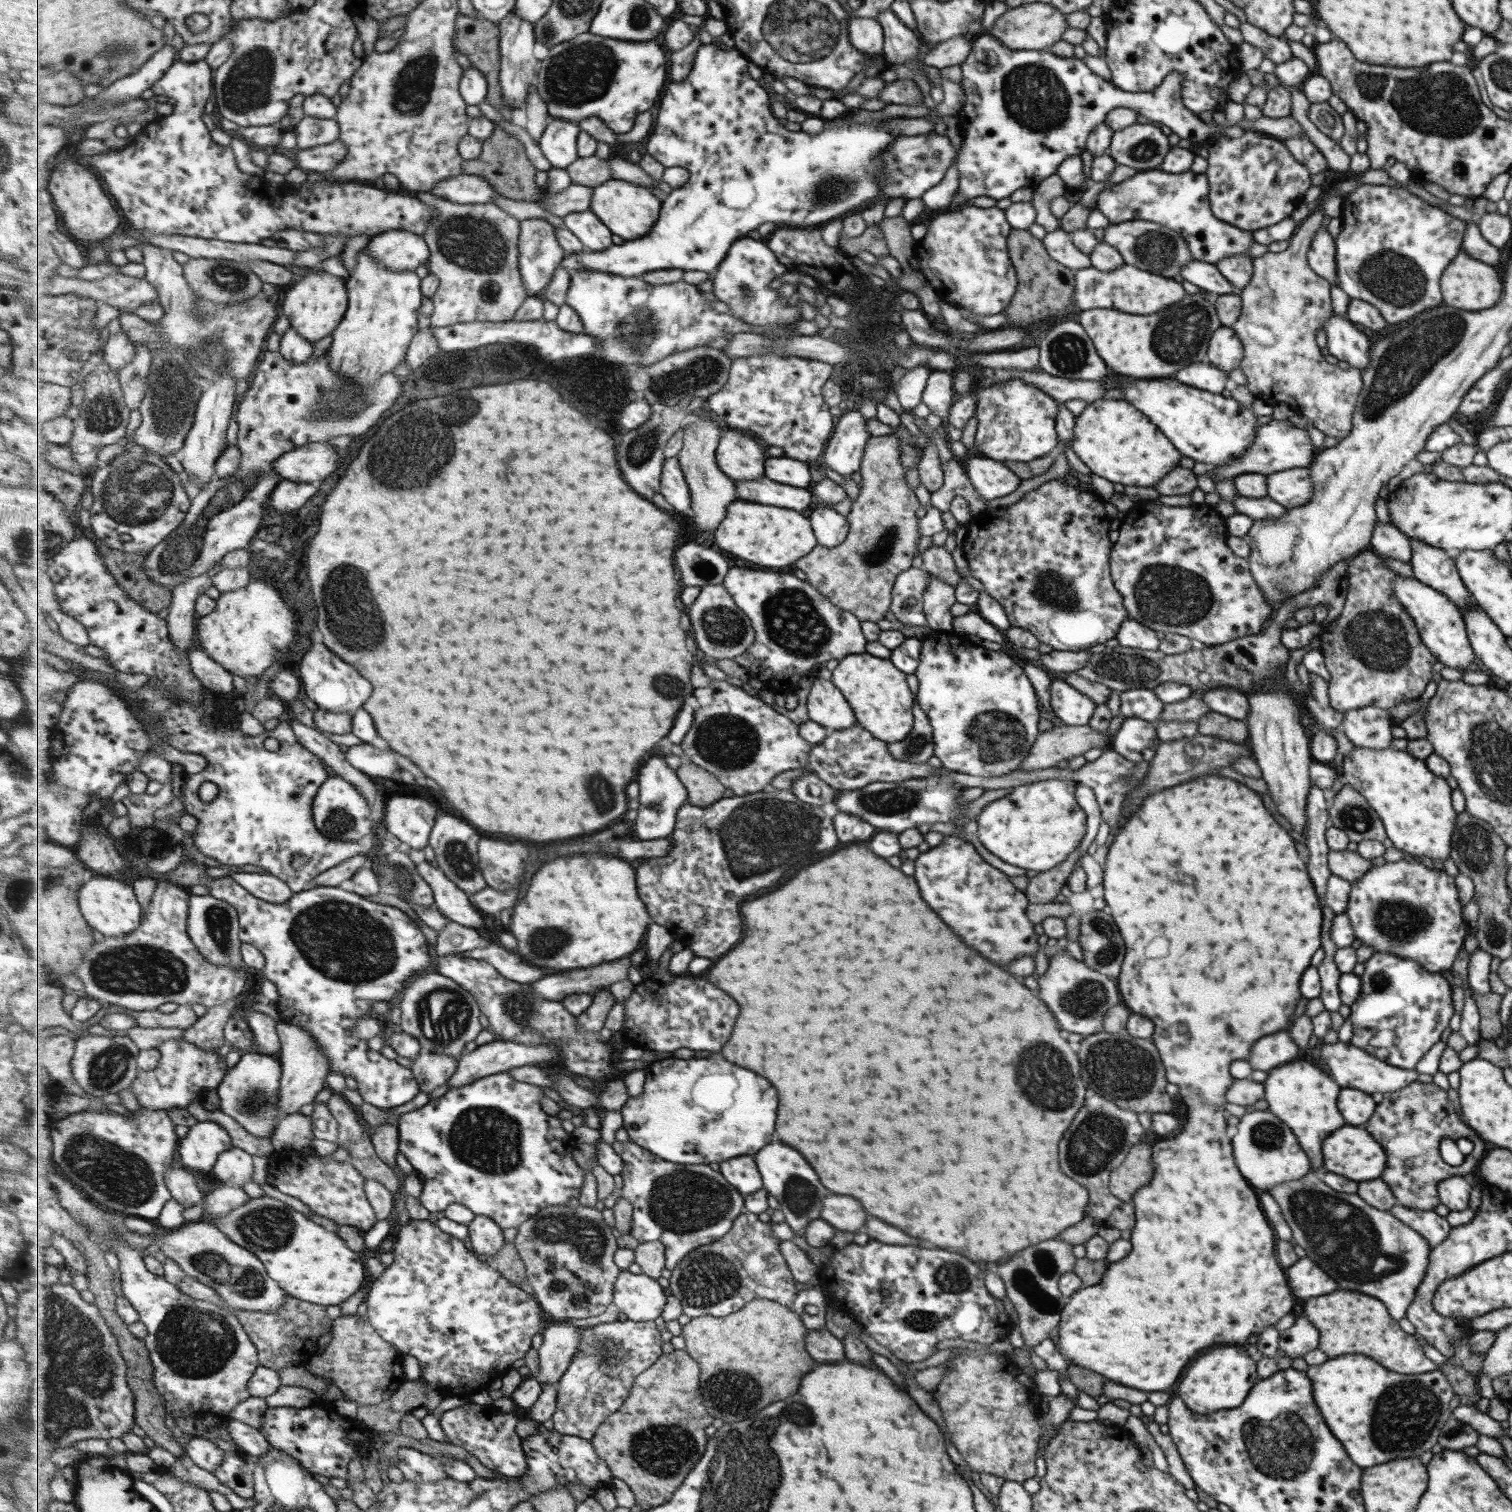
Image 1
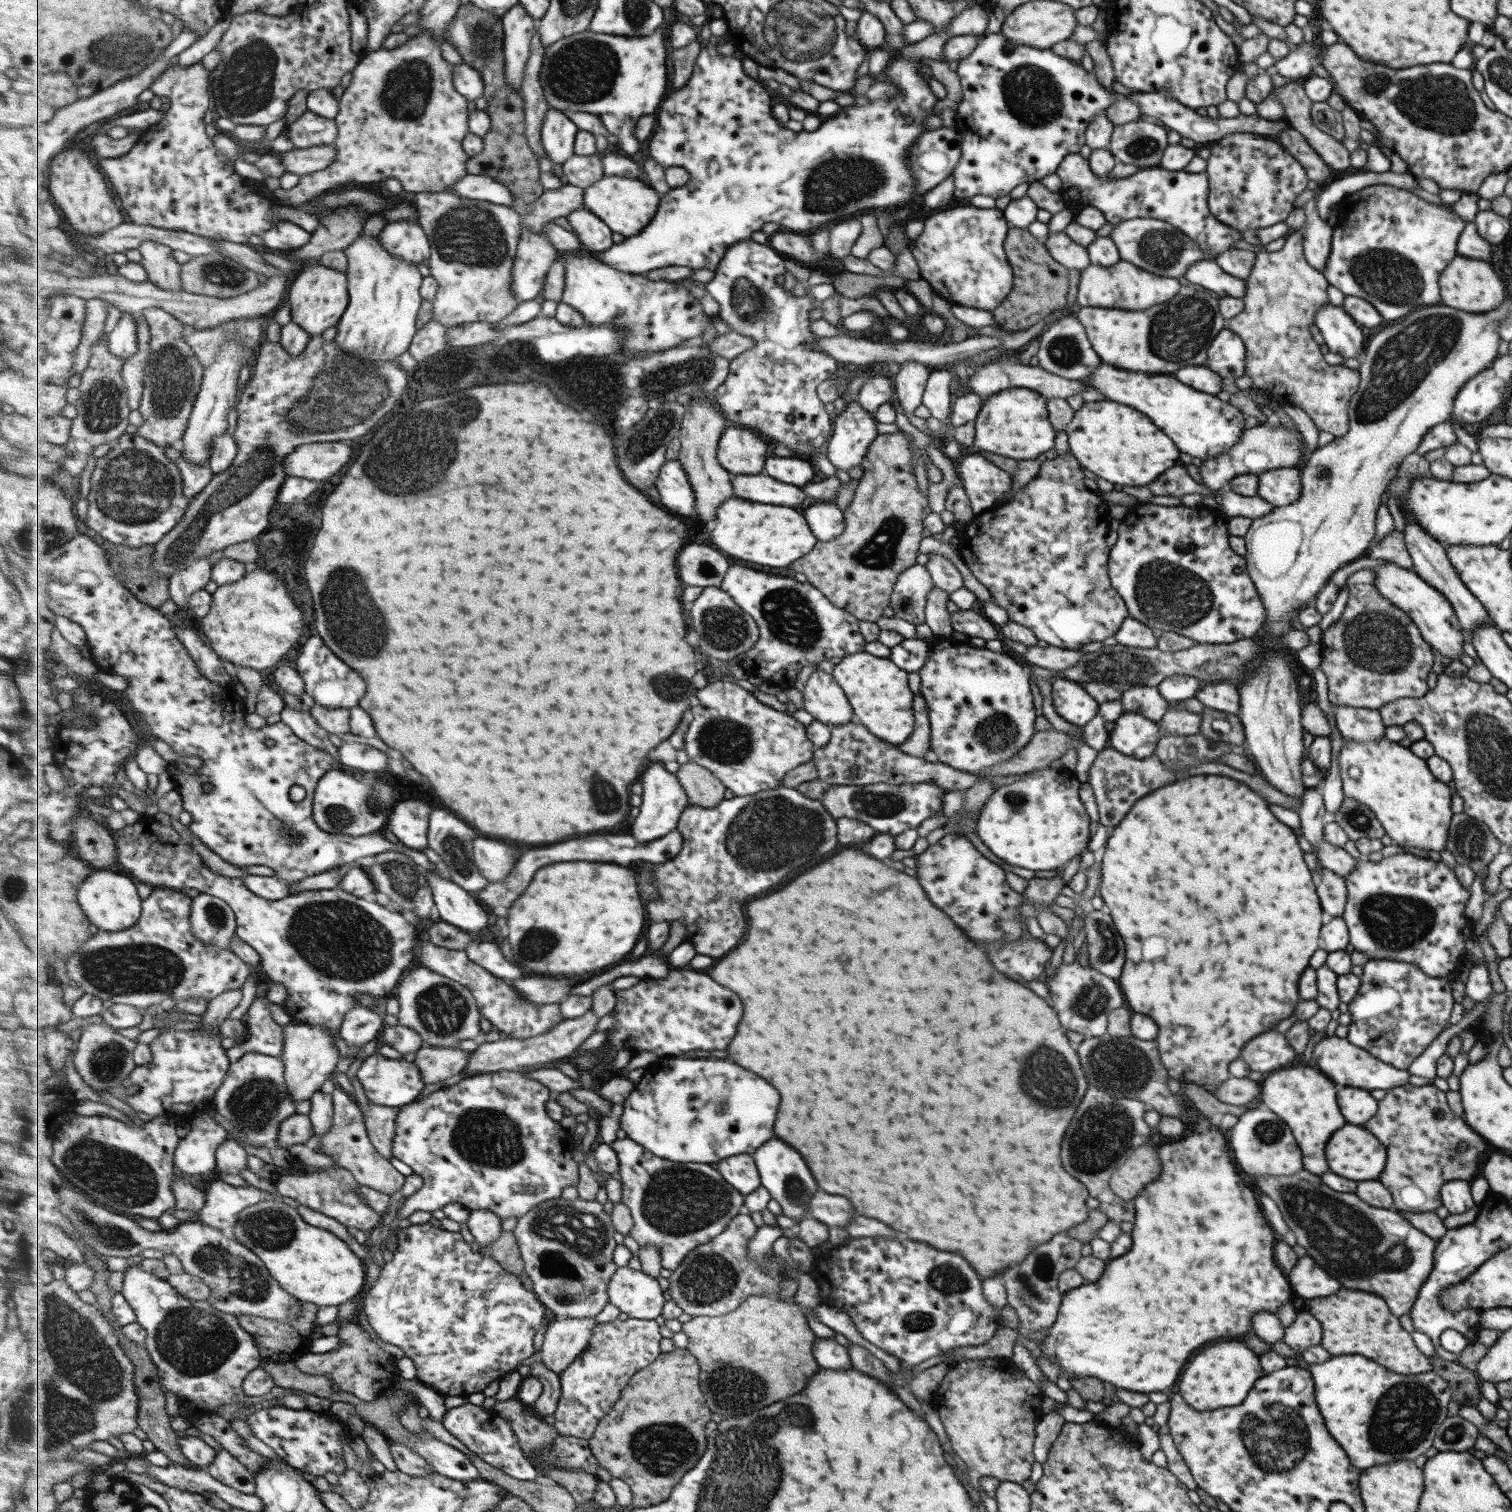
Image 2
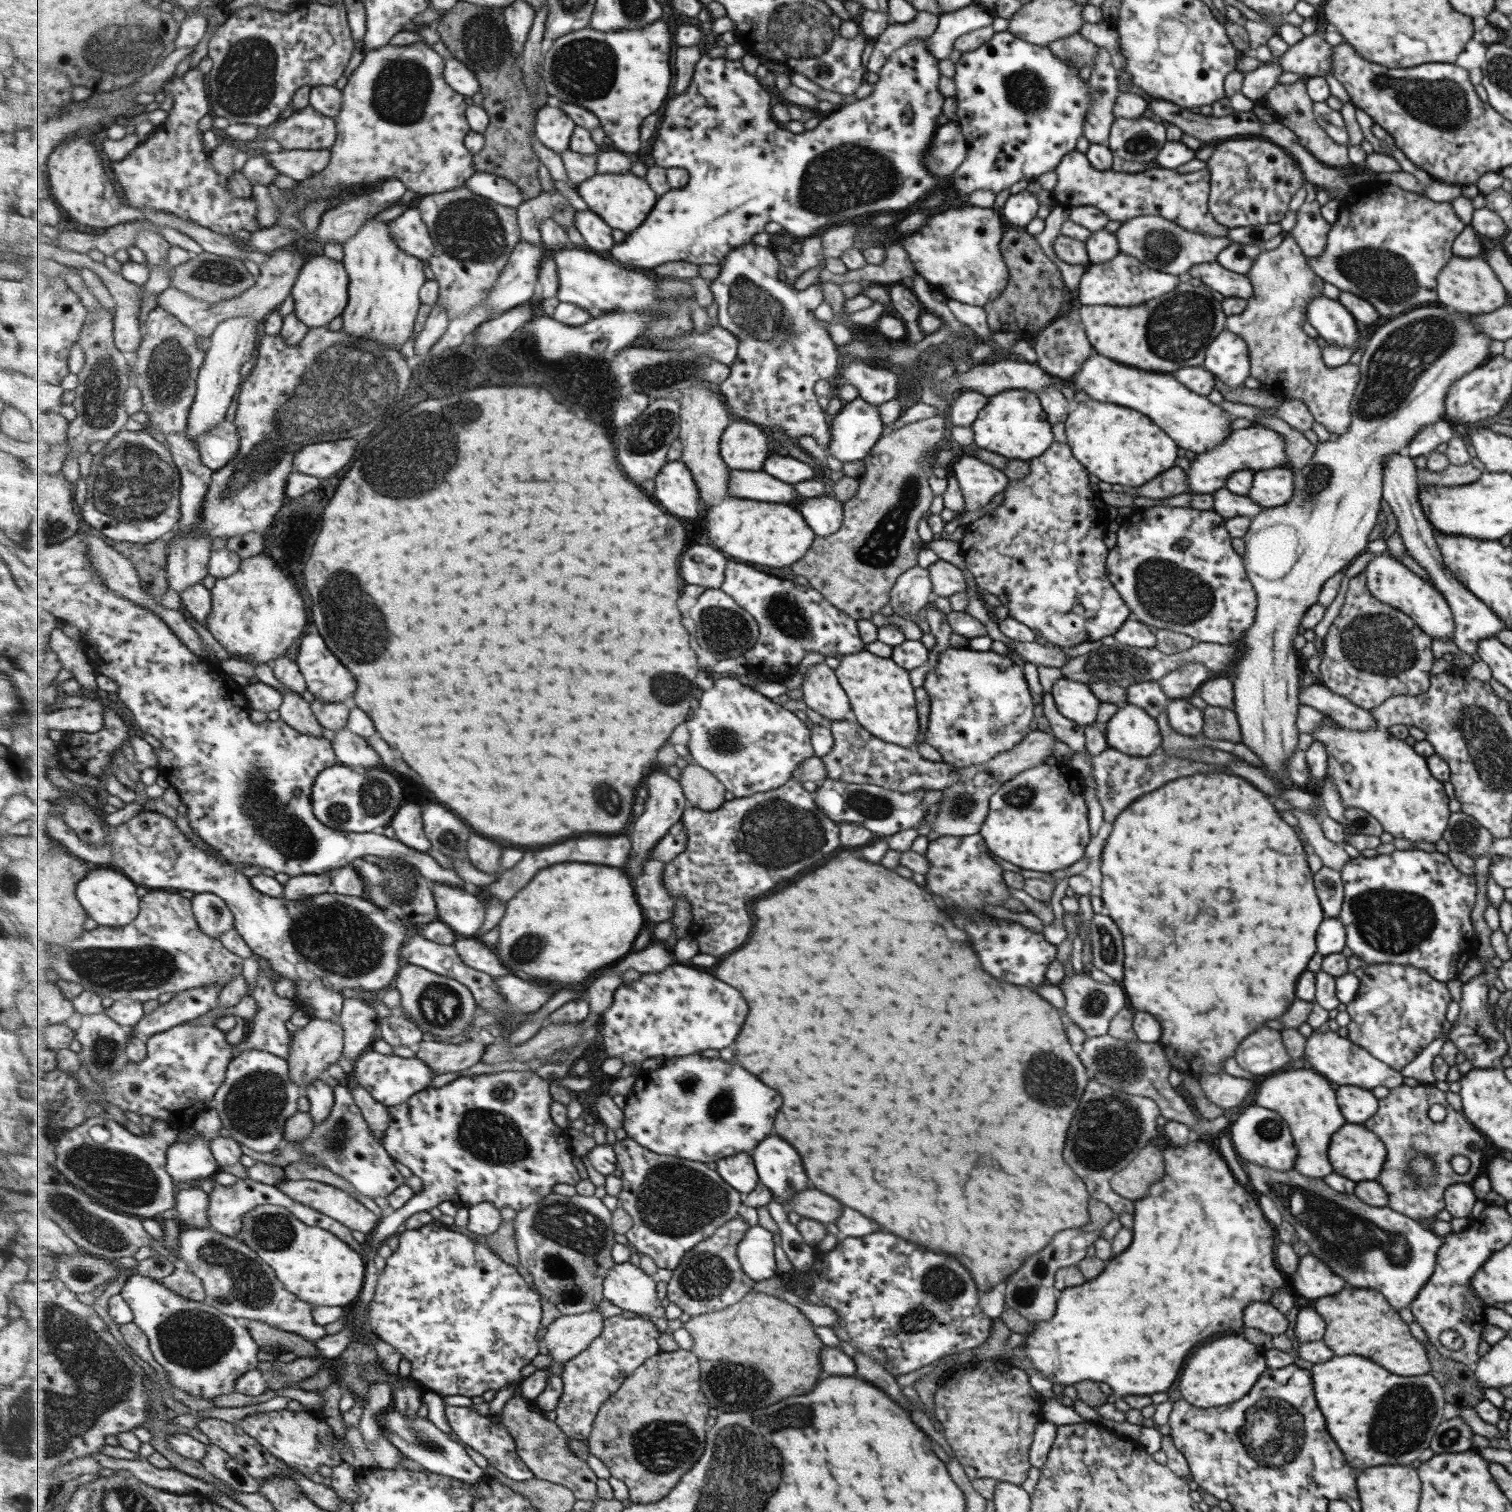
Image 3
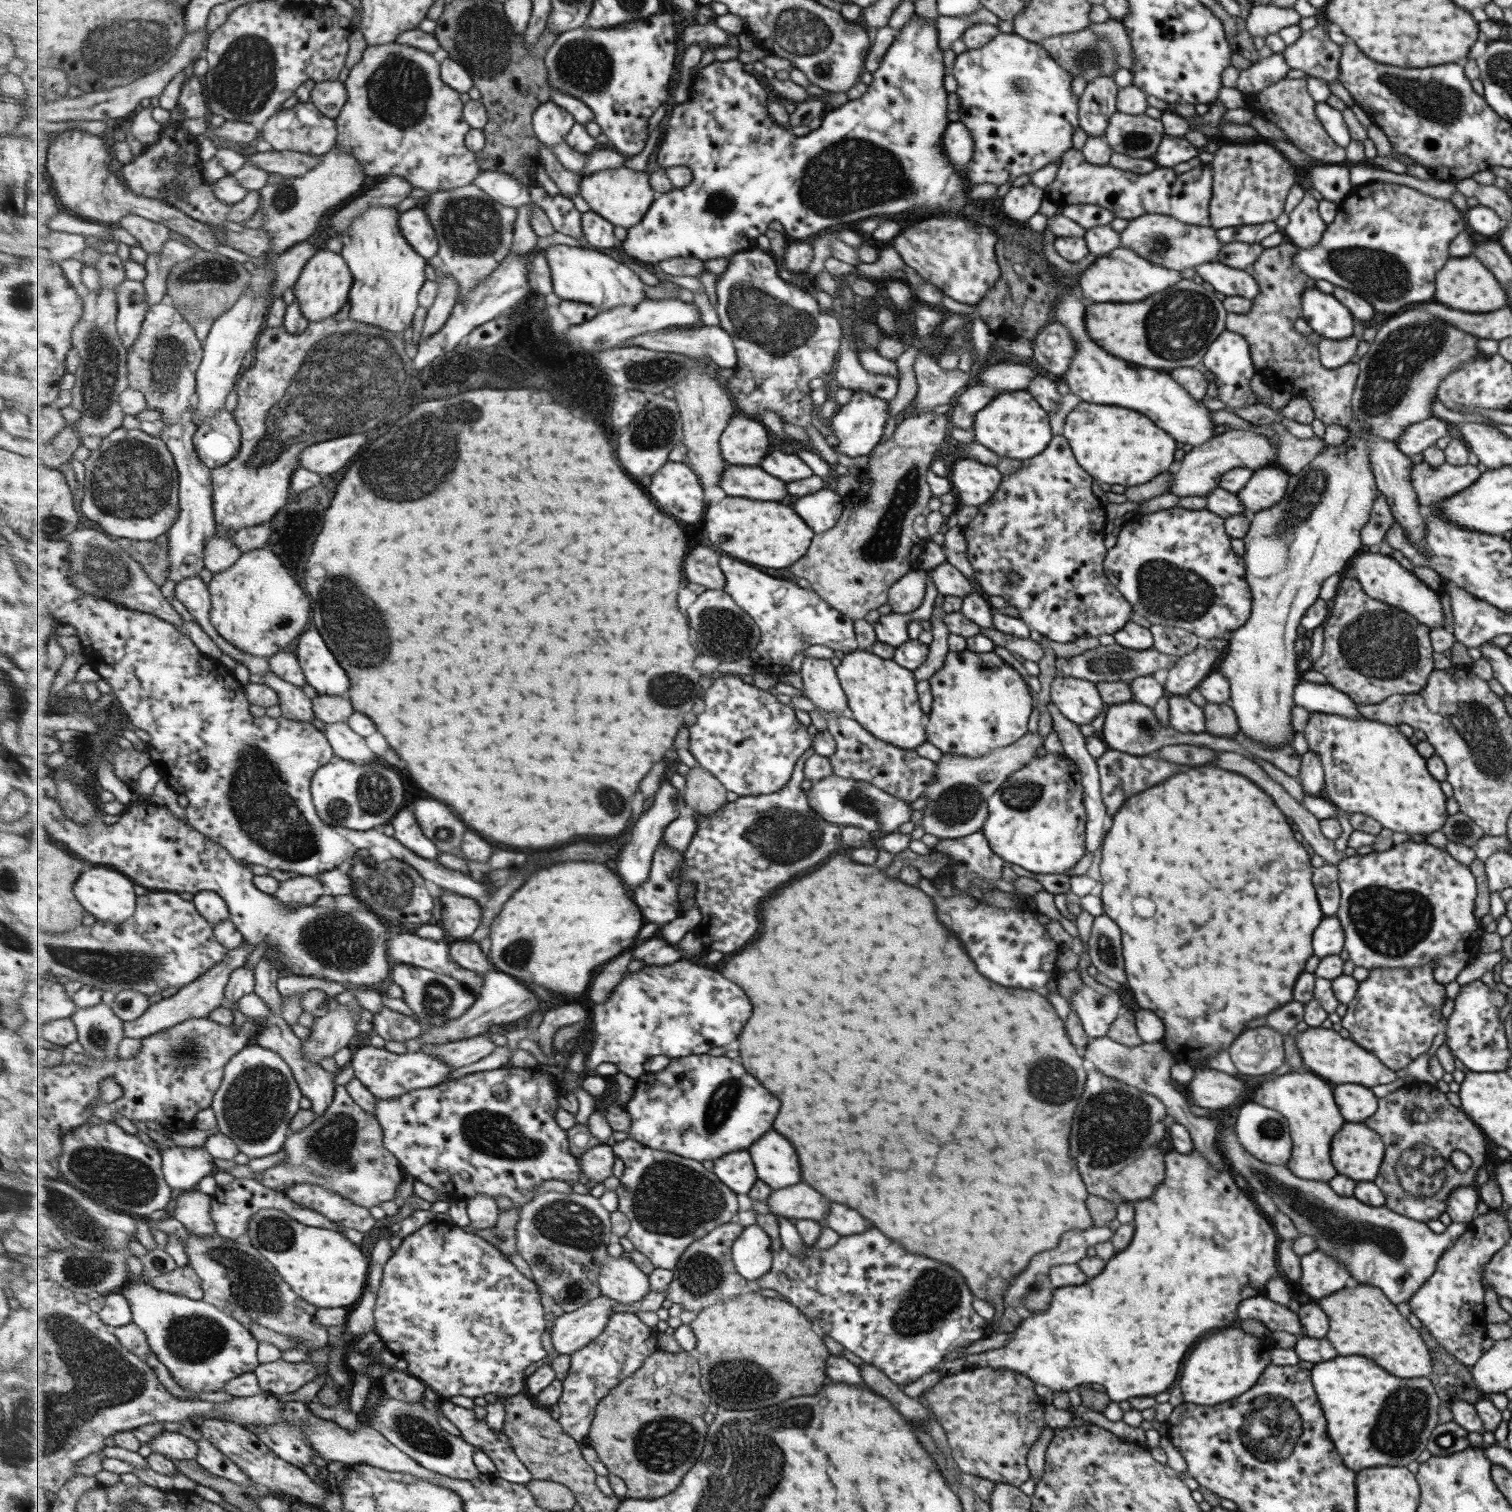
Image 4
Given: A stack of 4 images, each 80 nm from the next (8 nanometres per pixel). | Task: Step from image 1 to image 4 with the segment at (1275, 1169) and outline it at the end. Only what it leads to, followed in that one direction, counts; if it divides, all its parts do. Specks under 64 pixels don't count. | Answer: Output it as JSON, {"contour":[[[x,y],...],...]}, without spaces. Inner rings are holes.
{"contour":[[[1248,1101],[1241,1105],[1235,1114],[1233,1124],[1237,1142],[1245,1152],[1263,1163],[1285,1166],[1291,1154],[1291,1139],[1288,1122],[1275,1110],[1265,1108],[1261,1104]]]}

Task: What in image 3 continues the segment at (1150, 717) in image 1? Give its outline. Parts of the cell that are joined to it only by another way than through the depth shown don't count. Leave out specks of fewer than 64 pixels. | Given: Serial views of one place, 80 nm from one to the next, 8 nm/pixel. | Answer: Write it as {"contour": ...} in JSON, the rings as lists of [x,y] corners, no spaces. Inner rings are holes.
{"contour":[[[1155,680],[1129,685],[1126,692],[1125,704],[1143,708],[1143,711],[1153,719],[1159,716],[1169,702]]]}

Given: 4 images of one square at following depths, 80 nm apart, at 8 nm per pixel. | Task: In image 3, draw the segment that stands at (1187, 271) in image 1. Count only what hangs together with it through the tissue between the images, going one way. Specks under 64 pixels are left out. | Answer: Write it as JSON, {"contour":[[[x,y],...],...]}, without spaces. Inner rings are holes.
{"contour":[[[1216,260],[1194,264],[1188,273],[1191,281],[1221,293],[1224,298],[1246,299],[1253,292],[1246,275],[1225,270]]]}

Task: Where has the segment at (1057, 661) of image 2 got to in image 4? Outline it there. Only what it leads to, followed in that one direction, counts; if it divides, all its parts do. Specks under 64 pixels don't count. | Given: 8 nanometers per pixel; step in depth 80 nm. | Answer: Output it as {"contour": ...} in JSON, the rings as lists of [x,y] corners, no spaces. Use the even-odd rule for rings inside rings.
{"contour":[[[980,628],[979,637],[983,637],[988,641],[989,647],[1000,646],[1005,648],[1010,653],[1019,654],[1024,660],[1031,662],[1039,662],[1043,658],[1044,649],[1041,648],[1038,642],[1029,638],[1017,638],[1004,632],[999,632],[997,629],[982,629]]]}

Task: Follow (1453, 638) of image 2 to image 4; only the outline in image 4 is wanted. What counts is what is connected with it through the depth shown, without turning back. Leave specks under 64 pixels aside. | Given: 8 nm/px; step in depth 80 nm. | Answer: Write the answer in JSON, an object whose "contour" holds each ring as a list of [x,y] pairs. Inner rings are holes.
{"contour":[[[1362,549],[1349,560],[1347,568],[1351,566],[1353,567],[1352,578],[1355,578],[1363,592],[1373,600],[1379,600],[1379,602],[1401,609],[1429,629],[1444,626],[1444,612],[1438,597],[1439,592],[1431,590],[1415,578],[1412,571],[1401,567],[1390,555],[1370,553]]]}

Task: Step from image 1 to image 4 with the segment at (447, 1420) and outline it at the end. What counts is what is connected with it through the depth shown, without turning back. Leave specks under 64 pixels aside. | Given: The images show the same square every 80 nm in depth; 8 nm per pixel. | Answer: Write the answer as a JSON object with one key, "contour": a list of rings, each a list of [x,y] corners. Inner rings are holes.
{"contour":[[[443,1400],[440,1408],[445,1413],[445,1416],[457,1426],[460,1430],[461,1437],[465,1441],[475,1447],[481,1447],[481,1449],[495,1461],[498,1468],[496,1474],[499,1478],[523,1485],[530,1483],[534,1479],[534,1474],[531,1474],[530,1469],[526,1467],[526,1464],[518,1457],[518,1454],[515,1453],[510,1436],[507,1436],[504,1429],[494,1431],[488,1419],[477,1419],[475,1410],[457,1406],[450,1401]]]}

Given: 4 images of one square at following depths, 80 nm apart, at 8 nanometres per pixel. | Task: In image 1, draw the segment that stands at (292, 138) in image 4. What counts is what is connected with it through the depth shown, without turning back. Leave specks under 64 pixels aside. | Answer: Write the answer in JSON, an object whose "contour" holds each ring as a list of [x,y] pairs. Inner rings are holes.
{"contour":[[[306,116],[295,128],[297,145],[301,149],[310,149],[334,143],[341,136],[342,128],[335,119],[321,119]]]}

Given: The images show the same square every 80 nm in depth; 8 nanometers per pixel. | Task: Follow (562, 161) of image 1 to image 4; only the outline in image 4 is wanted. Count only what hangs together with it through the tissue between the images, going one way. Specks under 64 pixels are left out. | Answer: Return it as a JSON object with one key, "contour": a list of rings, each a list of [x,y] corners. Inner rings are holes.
{"contour":[[[553,100],[542,104],[535,111],[535,132],[545,145],[557,146],[566,142],[567,135],[577,124],[575,117]]]}

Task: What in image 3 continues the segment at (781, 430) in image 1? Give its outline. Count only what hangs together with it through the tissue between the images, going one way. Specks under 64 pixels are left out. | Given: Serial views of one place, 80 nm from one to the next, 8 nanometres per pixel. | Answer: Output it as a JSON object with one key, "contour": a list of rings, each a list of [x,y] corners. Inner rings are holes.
{"contour":[[[747,244],[734,248],[720,264],[721,272],[710,284],[713,299],[718,305],[720,326],[730,330],[741,340],[738,357],[730,366],[730,377],[719,385],[730,411],[737,414],[737,420],[750,421],[761,427],[780,428],[797,442],[799,436],[811,436],[820,446],[829,444],[829,428],[825,424],[824,410],[819,408],[813,384],[817,380],[828,379],[837,370],[837,352],[829,335],[829,323],[813,318],[813,310],[823,300],[823,290],[819,283],[811,284],[803,291],[795,291],[779,280],[779,258],[773,247]]]}

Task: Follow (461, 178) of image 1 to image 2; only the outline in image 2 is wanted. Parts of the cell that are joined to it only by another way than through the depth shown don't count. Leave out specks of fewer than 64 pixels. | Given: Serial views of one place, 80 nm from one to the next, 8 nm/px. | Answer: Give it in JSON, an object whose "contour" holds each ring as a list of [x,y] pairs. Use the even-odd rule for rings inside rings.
{"contour":[[[481,174],[464,176],[458,183],[450,186],[450,191],[465,198],[486,200],[487,202],[509,207],[520,202],[517,198],[514,198],[514,194],[508,186],[505,186],[496,178]]]}

